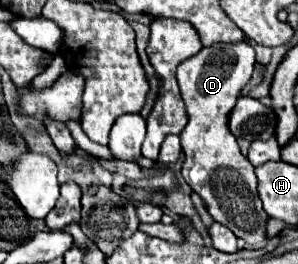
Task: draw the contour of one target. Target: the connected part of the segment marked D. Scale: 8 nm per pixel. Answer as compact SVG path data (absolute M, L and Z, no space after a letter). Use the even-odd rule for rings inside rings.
M248 40L234 44L212 44L198 54L186 58L176 72L182 100L188 112L188 124L180 134L186 160L182 164L182 176L196 194L202 196L212 218L228 226L246 244L258 244L264 236L264 224L268 220L262 210L262 202L256 192L254 166L240 154L236 136L228 128L230 112L236 106L242 88L252 80L256 64L256 52ZM194 168L208 172L208 178L194 178Z

